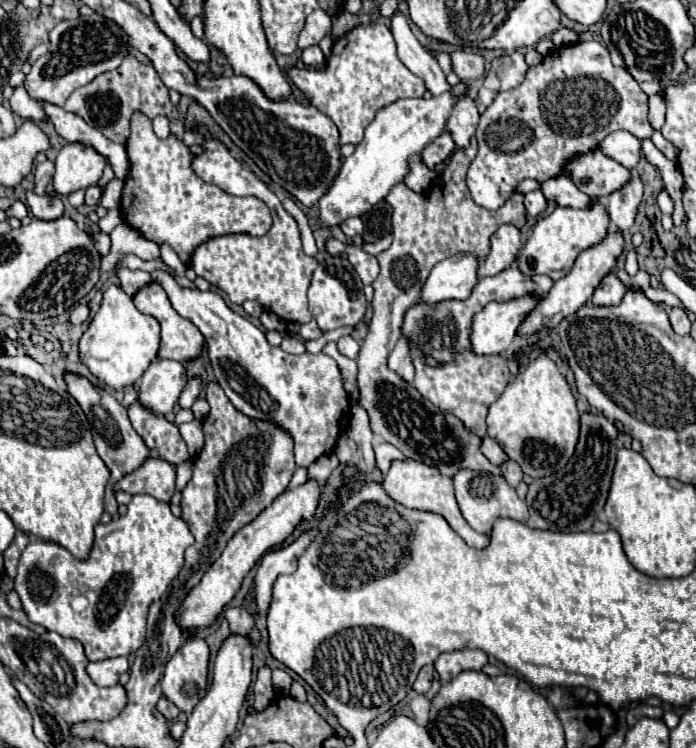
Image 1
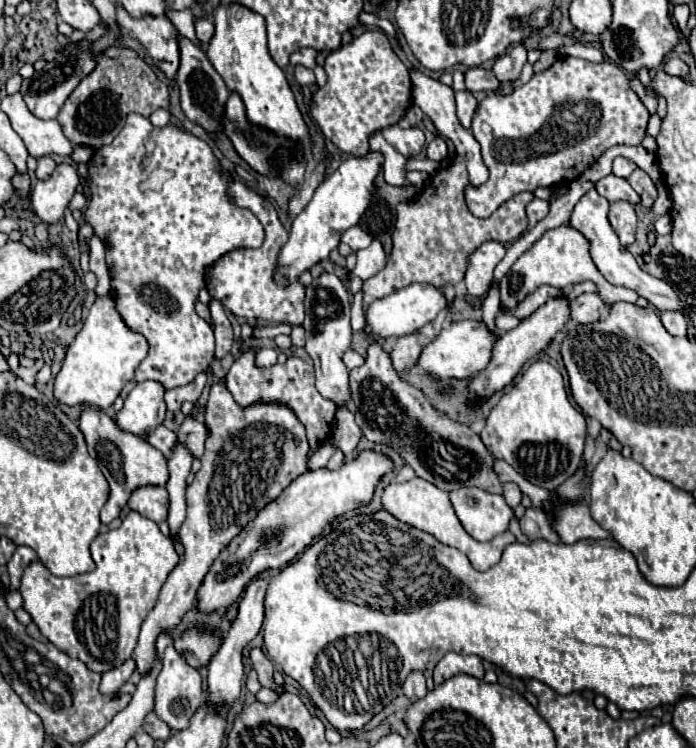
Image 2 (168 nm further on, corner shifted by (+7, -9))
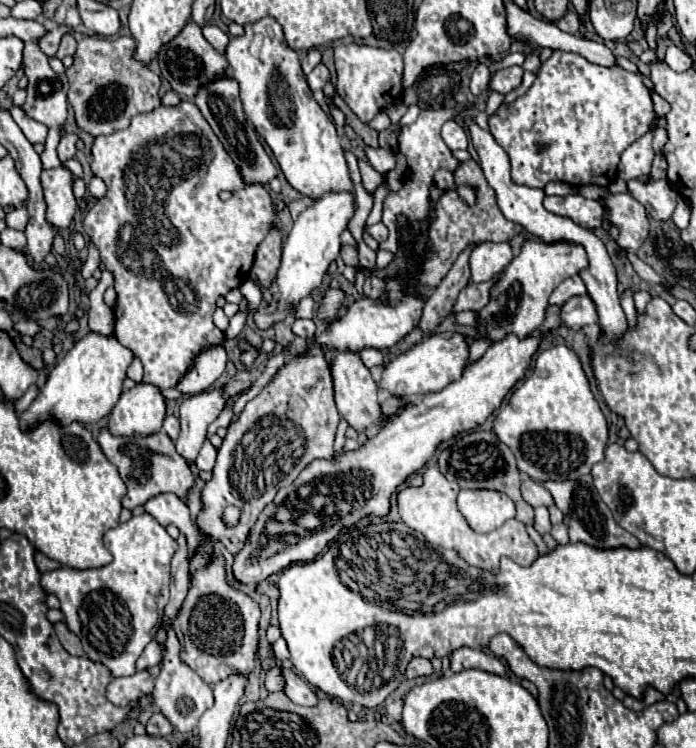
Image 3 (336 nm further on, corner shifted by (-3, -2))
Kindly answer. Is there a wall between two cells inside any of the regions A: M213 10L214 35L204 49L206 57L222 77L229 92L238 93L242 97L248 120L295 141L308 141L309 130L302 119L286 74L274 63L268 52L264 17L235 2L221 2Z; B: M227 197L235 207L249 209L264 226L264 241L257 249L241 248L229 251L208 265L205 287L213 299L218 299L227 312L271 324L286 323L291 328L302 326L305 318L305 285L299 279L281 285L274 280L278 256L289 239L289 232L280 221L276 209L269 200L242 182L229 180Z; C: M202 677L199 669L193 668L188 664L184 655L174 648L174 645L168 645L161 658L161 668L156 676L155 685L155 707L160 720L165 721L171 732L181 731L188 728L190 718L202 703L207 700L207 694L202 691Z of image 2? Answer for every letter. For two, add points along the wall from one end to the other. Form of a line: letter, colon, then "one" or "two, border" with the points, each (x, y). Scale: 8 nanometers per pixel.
A: one
B: one
C: one

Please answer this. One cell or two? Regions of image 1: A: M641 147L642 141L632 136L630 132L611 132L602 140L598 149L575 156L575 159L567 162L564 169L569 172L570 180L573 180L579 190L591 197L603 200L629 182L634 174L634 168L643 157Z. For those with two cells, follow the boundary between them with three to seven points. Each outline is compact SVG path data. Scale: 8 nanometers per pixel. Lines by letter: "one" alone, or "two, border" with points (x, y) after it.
A: two, border (598, 149), (604, 155), (615, 159), (633, 172)

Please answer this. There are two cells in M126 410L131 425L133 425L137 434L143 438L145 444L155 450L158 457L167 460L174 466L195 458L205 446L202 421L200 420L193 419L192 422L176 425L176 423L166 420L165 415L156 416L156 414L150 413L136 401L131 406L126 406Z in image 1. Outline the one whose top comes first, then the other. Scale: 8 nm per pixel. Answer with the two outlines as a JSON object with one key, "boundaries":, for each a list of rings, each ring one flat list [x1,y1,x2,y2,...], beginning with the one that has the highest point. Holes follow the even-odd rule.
{"boundaries":[[[136,401,131,406,126,406,126,410,137,434,149,448,158,453,158,457,174,466,193,458,181,437,178,425,166,420,165,415,156,416]],[[193,419,192,422,178,424,183,440,188,446,189,454,195,458,205,446,202,421]]]}

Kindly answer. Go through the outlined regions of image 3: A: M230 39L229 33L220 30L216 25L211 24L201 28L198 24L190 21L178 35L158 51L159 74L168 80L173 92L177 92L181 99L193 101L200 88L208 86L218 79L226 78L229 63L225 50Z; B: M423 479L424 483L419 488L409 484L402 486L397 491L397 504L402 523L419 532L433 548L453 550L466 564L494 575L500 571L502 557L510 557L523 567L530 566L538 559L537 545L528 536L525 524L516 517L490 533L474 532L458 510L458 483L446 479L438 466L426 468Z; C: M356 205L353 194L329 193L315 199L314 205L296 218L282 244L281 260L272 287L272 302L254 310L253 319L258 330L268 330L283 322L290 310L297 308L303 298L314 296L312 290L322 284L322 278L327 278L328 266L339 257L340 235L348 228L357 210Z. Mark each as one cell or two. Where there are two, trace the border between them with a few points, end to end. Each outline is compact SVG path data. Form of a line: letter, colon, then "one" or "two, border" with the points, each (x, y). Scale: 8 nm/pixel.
A: two, border (201, 28), (203, 37), (217, 51), (224, 54)
B: one
C: one

